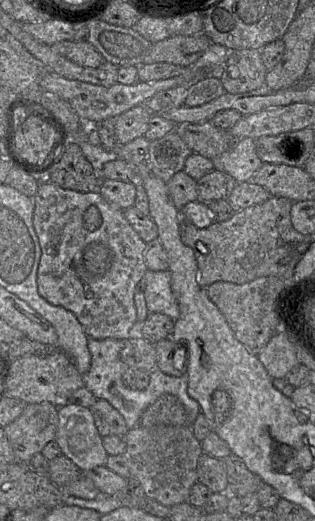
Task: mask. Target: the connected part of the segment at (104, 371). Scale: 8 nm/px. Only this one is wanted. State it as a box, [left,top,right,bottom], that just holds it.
[83,338,201,429]

